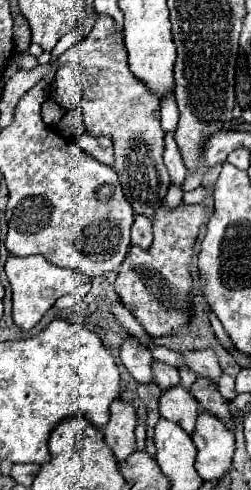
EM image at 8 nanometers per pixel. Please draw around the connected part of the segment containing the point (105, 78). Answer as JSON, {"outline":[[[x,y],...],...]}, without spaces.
{"outline":[[[97,16],[95,26],[85,40],[81,40],[73,48],[69,48],[57,60],[57,68],[64,65],[70,67],[72,78],[76,84],[79,84],[82,95],[79,106],[73,110],[65,110],[64,115],[69,111],[78,111],[83,122],[85,122],[85,126],[87,126],[87,134],[109,136],[113,140],[115,170],[119,174],[119,182],[123,186],[123,192],[127,194],[127,200],[131,202],[135,214],[143,214],[147,218],[153,218],[155,210],[163,204],[167,188],[169,188],[167,170],[163,166],[163,150],[165,150],[163,138],[165,138],[165,132],[161,130],[159,96],[151,94],[147,90],[147,86],[143,86],[143,82],[139,82],[139,78],[135,78],[135,74],[131,74],[131,70],[127,66],[127,52],[125,52],[125,46],[123,46],[123,38],[119,34],[115,34],[113,22],[109,18],[103,18],[103,16]]]}

